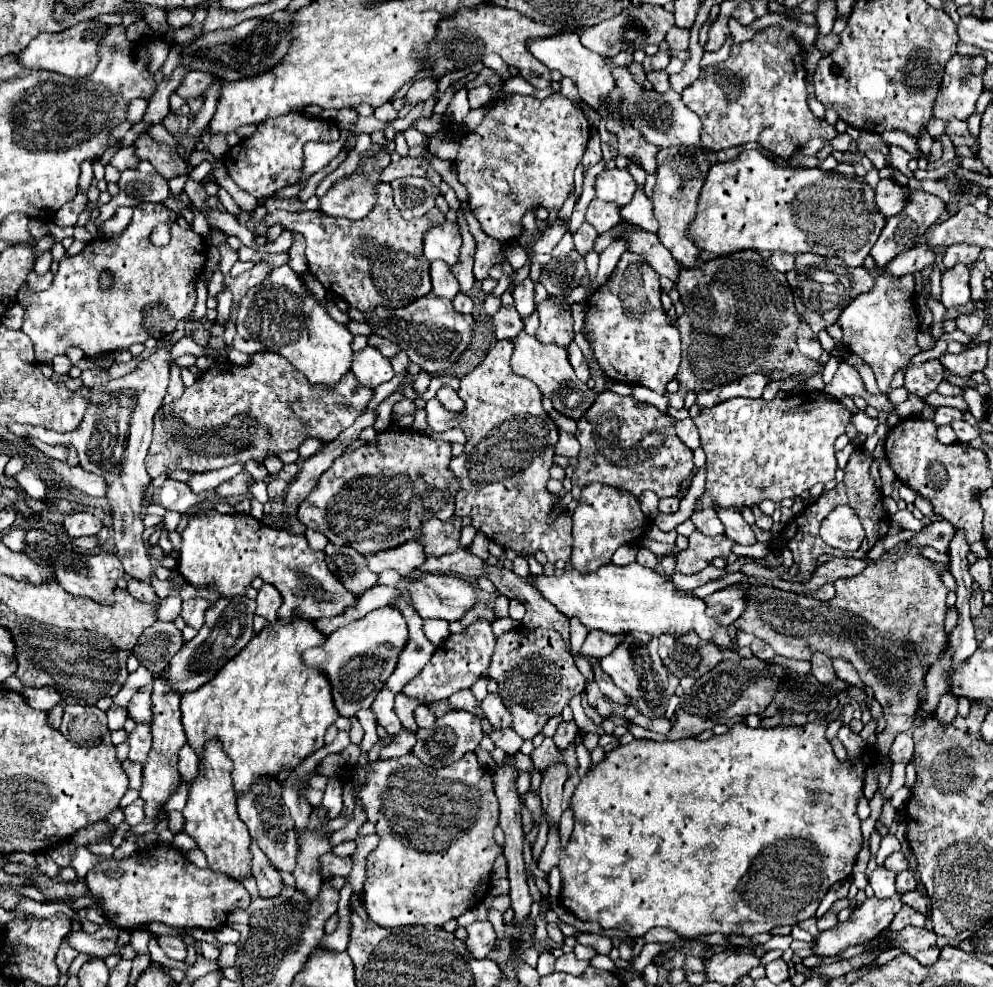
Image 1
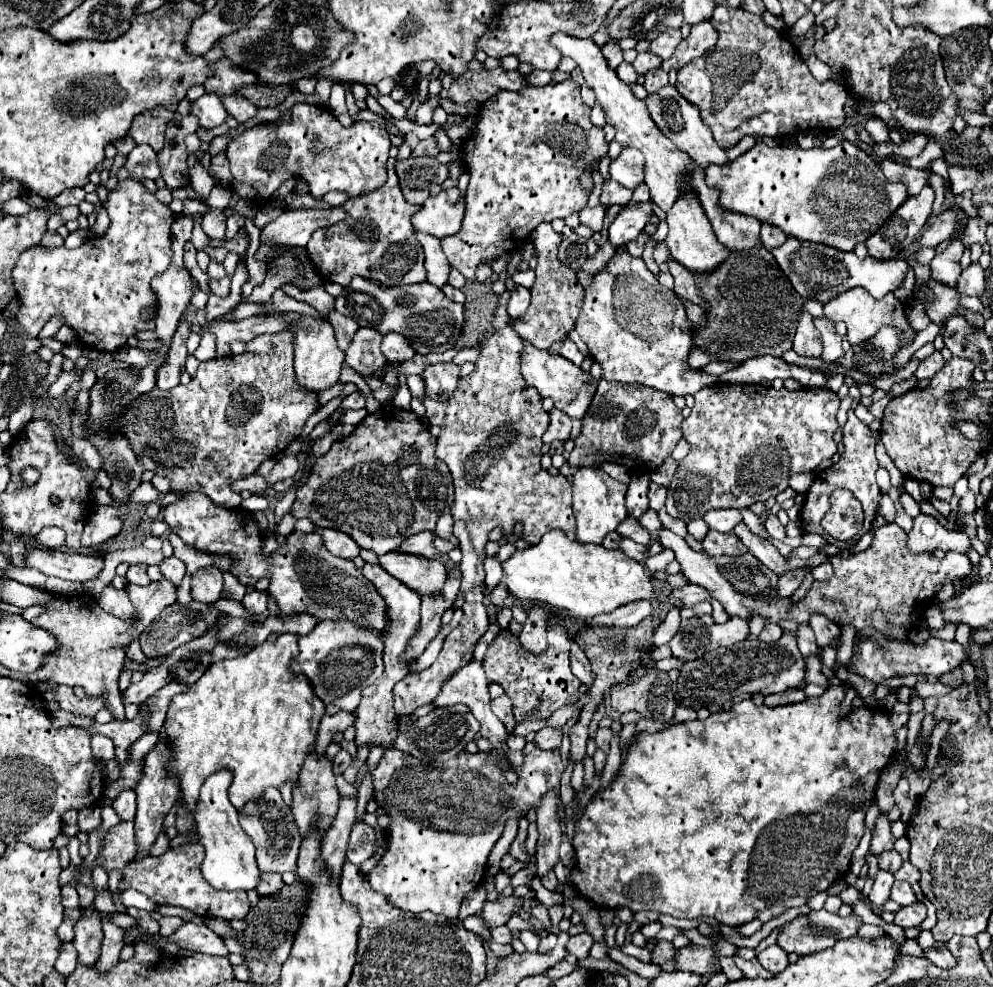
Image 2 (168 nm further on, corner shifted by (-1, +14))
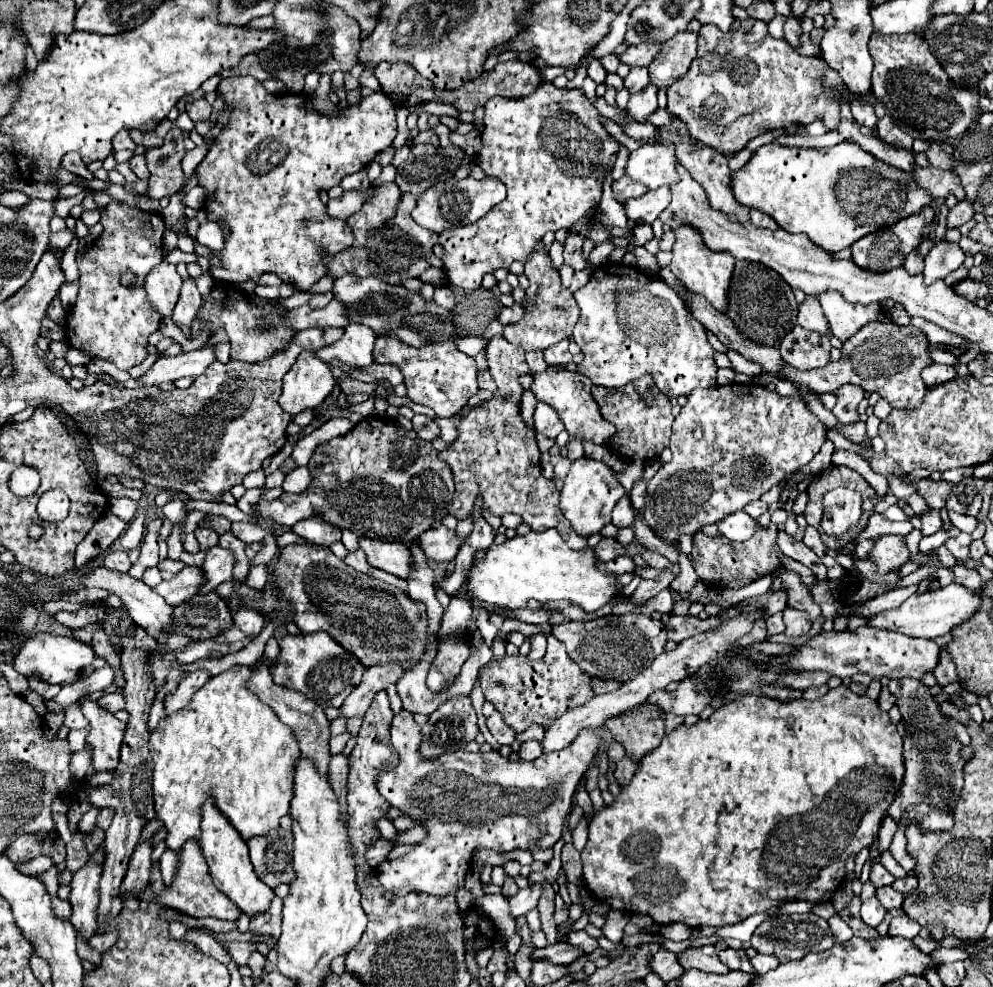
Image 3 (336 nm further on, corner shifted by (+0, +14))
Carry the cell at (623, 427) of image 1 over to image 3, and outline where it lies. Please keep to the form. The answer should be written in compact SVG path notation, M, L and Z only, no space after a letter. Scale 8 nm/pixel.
M650 376L638 378L624 388L604 388L592 386L592 396L600 406L602 418L616 426L616 434L610 438L610 446L624 458L624 460L644 460L652 462L660 456L660 452L670 442L672 432L672 404L666 394L662 394Z

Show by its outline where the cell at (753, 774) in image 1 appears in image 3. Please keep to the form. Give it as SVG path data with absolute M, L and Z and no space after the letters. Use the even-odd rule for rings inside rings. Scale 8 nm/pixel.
M838 686L828 690L818 700L792 700L792 702L778 702L758 694L746 694L744 700L728 702L722 708L714 710L714 714L706 720L700 720L694 726L680 724L672 732L668 732L660 746L646 754L634 778L628 786L620 790L610 806L604 806L600 812L594 814L590 822L590 836L582 850L582 864L584 864L584 882L586 888L594 894L596 900L606 902L614 910L628 912L628 914L648 914L656 920L656 924L670 924L682 922L690 928L696 926L732 926L746 920L752 914L768 912L780 904L790 900L806 900L820 902L824 899L826 890L836 890L842 886L846 868L844 862L850 854L858 854L864 846L870 846L878 834L882 818L890 802L894 800L896 788L902 782L904 766L902 766L902 738L896 726L890 722L888 712L880 710L878 704L866 696L854 694L848 686ZM646 836L656 844L656 864L646 868L648 862L640 862L638 852L646 848Z

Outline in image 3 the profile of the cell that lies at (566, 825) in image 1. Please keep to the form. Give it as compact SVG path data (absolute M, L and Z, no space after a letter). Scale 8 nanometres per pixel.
M624 614L624 616L604 616L588 622L566 622L552 628L552 634L566 644L570 658L588 674L604 680L628 682L640 674L652 660L662 654L666 644L666 628L662 620L654 620L646 614Z

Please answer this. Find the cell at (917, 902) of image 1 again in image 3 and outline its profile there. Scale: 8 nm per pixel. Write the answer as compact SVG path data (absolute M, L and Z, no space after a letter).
M892 886L878 888L878 890L876 890L876 896L878 896L878 900L882 900L882 906L884 906L886 910L902 908L902 904L904 904L904 894L898 892L898 890L894 890Z

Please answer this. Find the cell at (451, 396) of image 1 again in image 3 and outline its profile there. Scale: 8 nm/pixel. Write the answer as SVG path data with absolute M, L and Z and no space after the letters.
M382 334L376 338L376 344L374 344L374 362L396 364L404 374L406 396L418 404L432 408L442 418L454 416L468 402L468 398L478 392L476 362L474 358L458 352L454 346L454 340L448 340L442 344L430 344L416 350L406 342L402 342L400 338Z

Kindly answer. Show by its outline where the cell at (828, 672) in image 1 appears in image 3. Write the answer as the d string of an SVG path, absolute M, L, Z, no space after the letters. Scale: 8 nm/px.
M786 608L784 610L784 624L786 624L784 634L790 638L800 638L800 636L806 636L810 632L810 620L800 610Z

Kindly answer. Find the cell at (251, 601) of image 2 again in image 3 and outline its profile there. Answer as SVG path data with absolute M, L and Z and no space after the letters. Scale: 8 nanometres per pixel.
M240 606L234 614L232 614L234 624L248 636L258 636L260 630L264 628L264 618L260 616L260 612L252 606Z

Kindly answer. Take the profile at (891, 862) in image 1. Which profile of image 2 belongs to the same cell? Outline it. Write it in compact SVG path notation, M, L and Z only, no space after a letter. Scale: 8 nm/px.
M893 850L893 852L883 852L877 856L877 864L879 870L887 870L887 872L897 872L901 868L901 856Z

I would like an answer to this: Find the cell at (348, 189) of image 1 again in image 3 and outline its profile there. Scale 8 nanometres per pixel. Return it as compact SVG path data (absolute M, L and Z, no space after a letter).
M250 76L224 78L218 84L218 92L225 104L234 108L234 114L226 128L218 134L216 144L206 158L198 164L200 186L206 188L206 212L208 220L228 222L232 236L226 240L222 252L210 258L210 274L218 282L246 282L264 272L274 272L282 282L292 284L296 290L308 290L322 276L326 268L322 264L322 252L342 252L354 244L352 230L346 222L326 218L326 208L320 194L332 186L338 186L344 176L360 172L382 150L386 150L396 138L396 108L382 92L374 92L362 100L360 106L350 106L340 116L328 118L314 110L310 98L296 94L276 96L266 92L262 82Z

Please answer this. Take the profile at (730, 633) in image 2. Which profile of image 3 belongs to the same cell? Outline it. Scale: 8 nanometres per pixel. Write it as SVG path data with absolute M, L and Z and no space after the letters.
M756 620L754 626L752 626L752 630L739 640L739 645L747 647L748 644L762 642L762 640L766 640L766 624L764 624L764 620Z

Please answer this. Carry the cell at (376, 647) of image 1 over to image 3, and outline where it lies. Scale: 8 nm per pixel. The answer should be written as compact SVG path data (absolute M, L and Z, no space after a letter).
M324 630L314 634L284 636L280 640L278 664L276 668L272 668L272 676L276 684L302 692L306 698L318 702L322 708L328 708L328 706L340 708L346 696L350 696L350 692L362 682L364 672L366 668L362 666L362 662L354 654L350 654L344 646L340 646Z

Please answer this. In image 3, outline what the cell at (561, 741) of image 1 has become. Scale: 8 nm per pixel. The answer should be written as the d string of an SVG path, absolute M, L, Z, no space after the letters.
M530 740L530 742L524 742L522 748L518 750L520 758L522 760L536 760L540 754L542 754L542 744L536 742L536 740Z

